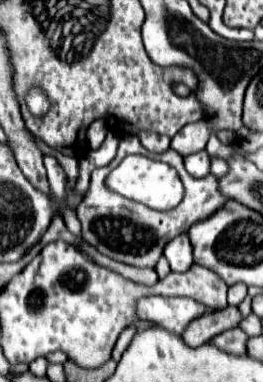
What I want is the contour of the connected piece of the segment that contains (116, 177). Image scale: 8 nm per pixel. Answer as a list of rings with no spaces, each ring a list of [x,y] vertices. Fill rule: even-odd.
[[[127,155],[107,177],[107,187],[123,197],[129,197],[133,201],[139,201],[151,209],[157,211],[169,211],[175,209],[181,203],[185,190],[177,171],[169,167],[167,163],[153,161],[143,155]]]

